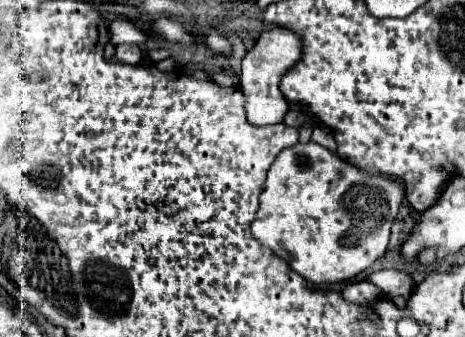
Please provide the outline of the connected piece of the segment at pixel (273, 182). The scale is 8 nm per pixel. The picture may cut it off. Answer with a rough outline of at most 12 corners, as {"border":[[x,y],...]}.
{"border":[[282,149],[252,235],[316,285],[386,253],[406,183]]}

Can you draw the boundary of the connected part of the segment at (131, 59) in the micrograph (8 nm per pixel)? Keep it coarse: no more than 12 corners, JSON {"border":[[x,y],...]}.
{"border":[[118,45],[114,57],[136,65],[142,59],[138,45]]}

